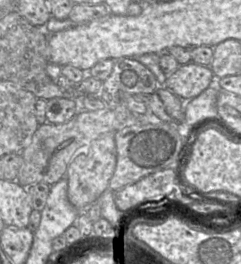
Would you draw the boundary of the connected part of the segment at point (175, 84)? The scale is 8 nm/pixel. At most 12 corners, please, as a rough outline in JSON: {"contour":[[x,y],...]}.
{"contour":[[180,65],[165,87],[184,101],[205,91],[213,79],[210,66]]}

